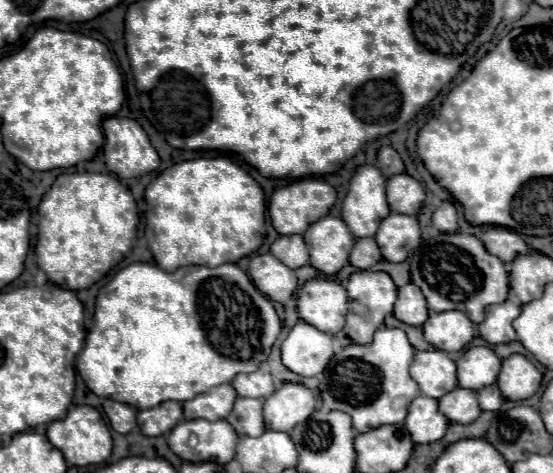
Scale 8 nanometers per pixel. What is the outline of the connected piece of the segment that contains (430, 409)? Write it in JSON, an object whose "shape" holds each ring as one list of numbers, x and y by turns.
{"shape":[[418,395,408,407,408,417,404,425,412,435,412,441,434,443,444,437,448,429,448,419,438,411,436,399]]}

